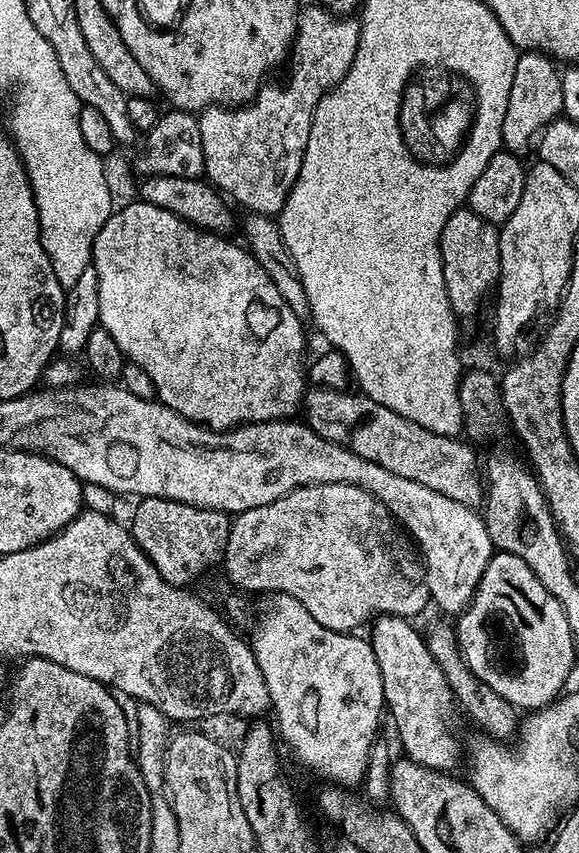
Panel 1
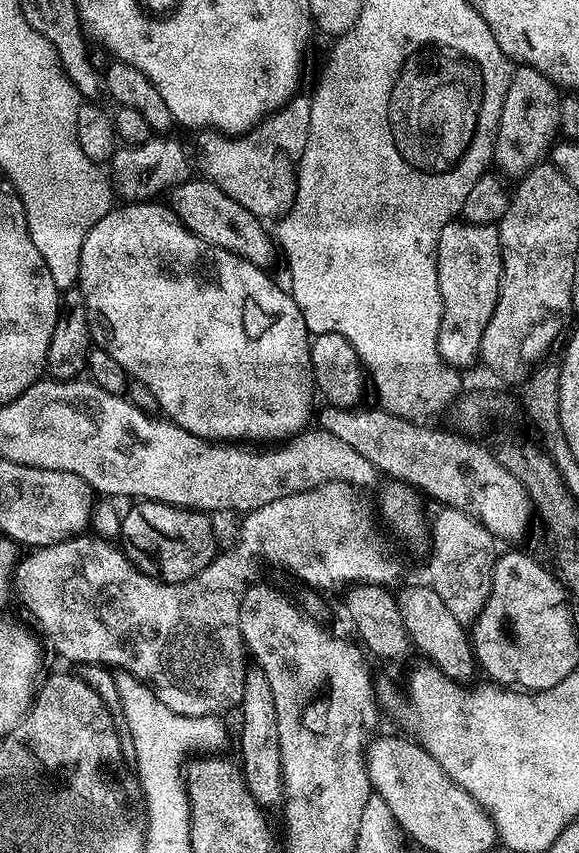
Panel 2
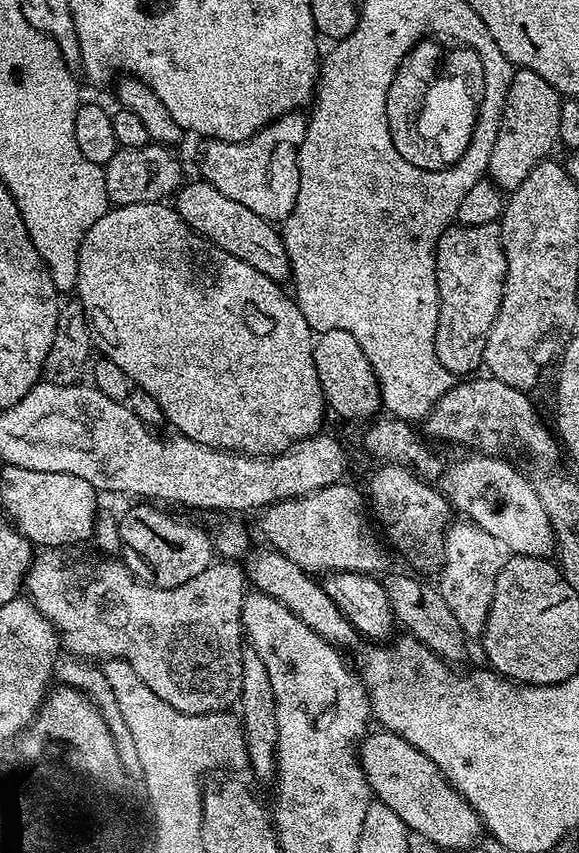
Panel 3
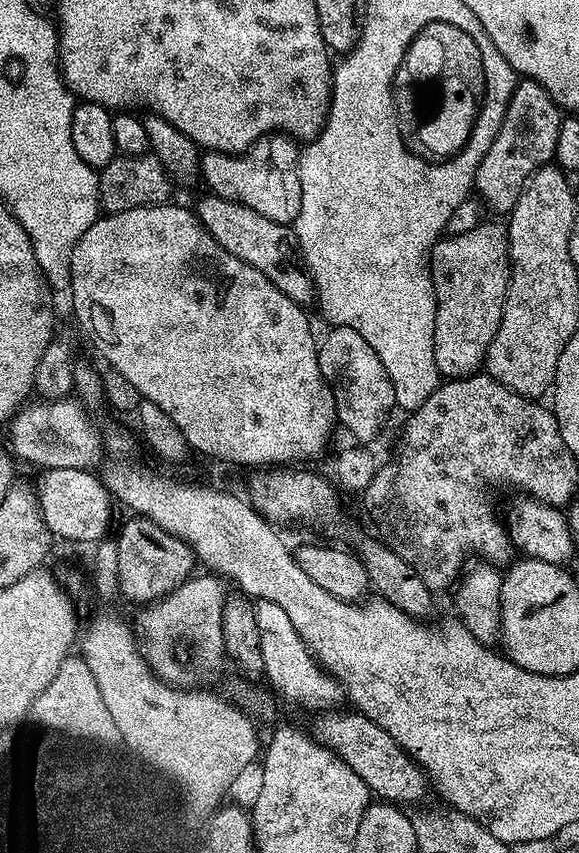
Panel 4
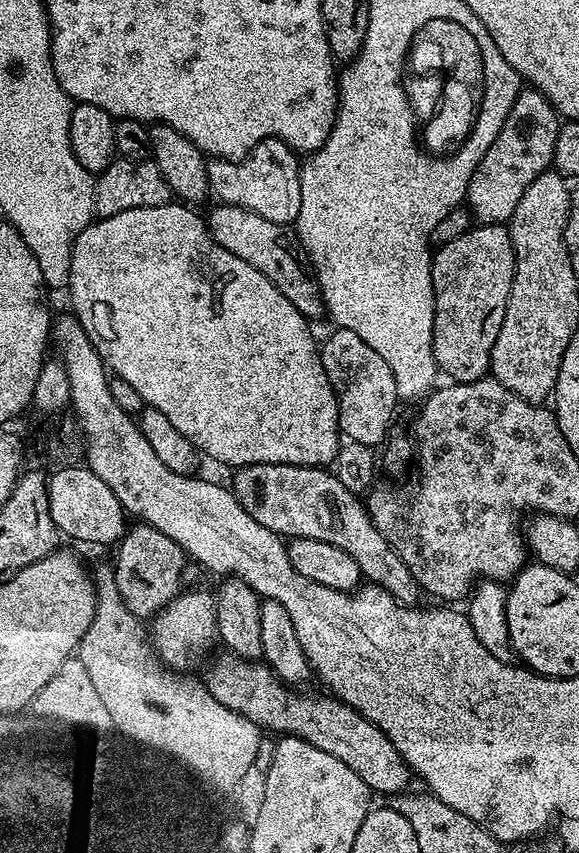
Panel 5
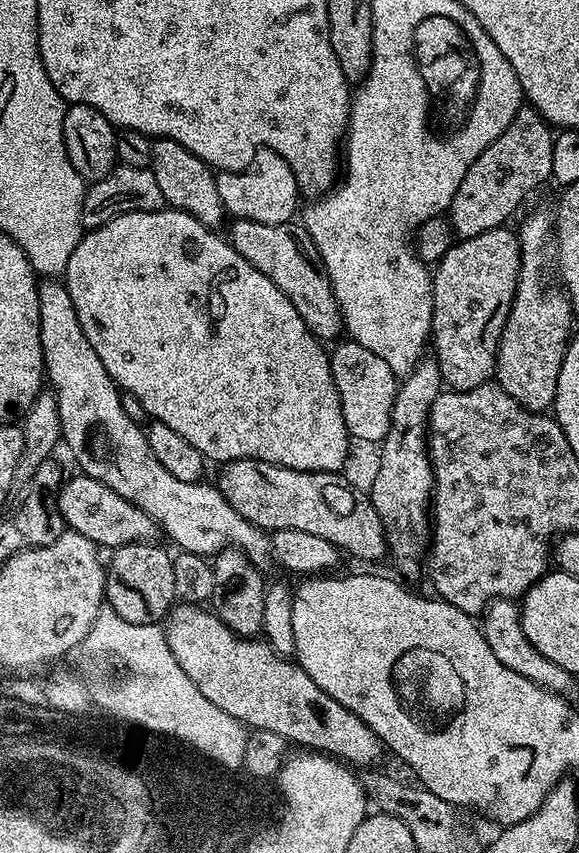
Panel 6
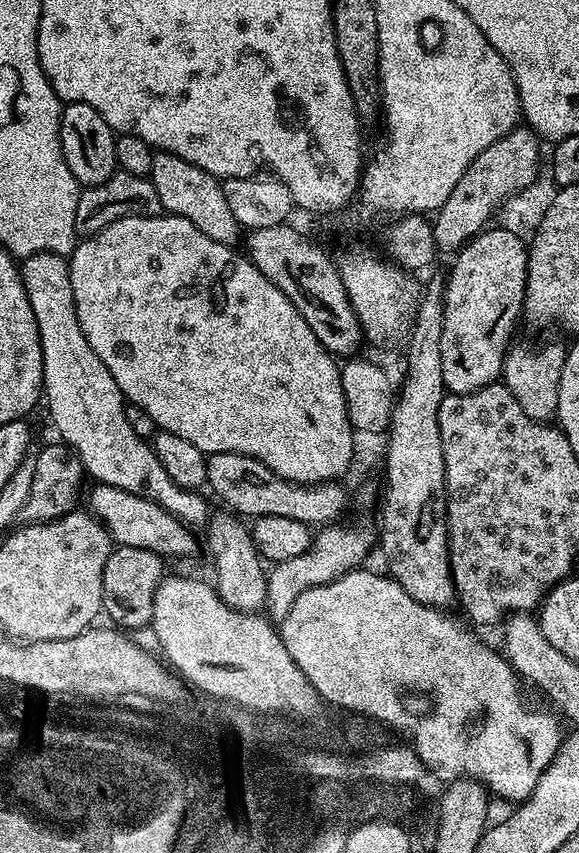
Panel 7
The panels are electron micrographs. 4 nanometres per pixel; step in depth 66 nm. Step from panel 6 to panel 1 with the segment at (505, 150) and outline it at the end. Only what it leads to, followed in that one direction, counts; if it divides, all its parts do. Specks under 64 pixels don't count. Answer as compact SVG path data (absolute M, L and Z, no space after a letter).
M524 50L520 52L518 66L514 66L514 82L510 86L510 102L506 106L506 118L502 122L503 147L507 151L524 154L528 147L533 147L534 141L544 131L547 124L551 124L562 113L562 82L560 72L552 57L542 52Z

